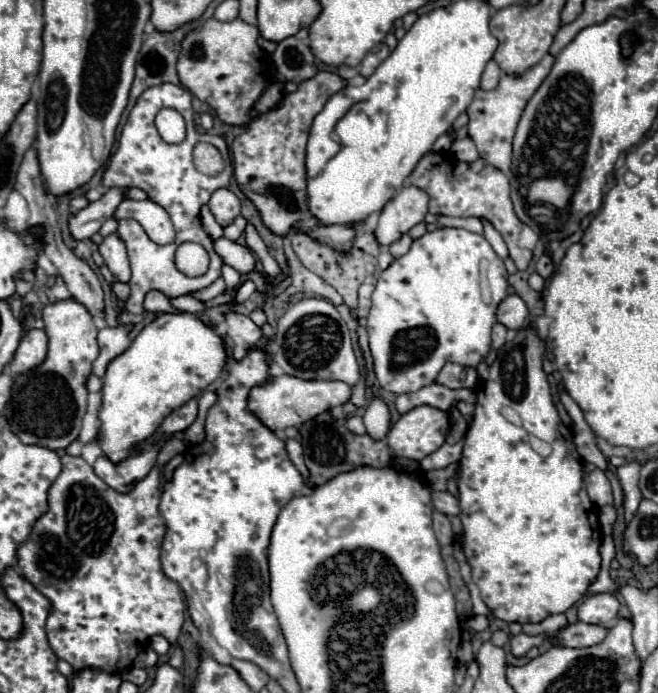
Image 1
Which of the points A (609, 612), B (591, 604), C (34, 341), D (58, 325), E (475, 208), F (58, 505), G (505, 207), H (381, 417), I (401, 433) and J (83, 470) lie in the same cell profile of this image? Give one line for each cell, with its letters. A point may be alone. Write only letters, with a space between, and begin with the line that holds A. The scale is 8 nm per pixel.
A B
C
D
E G
F J
H
I

